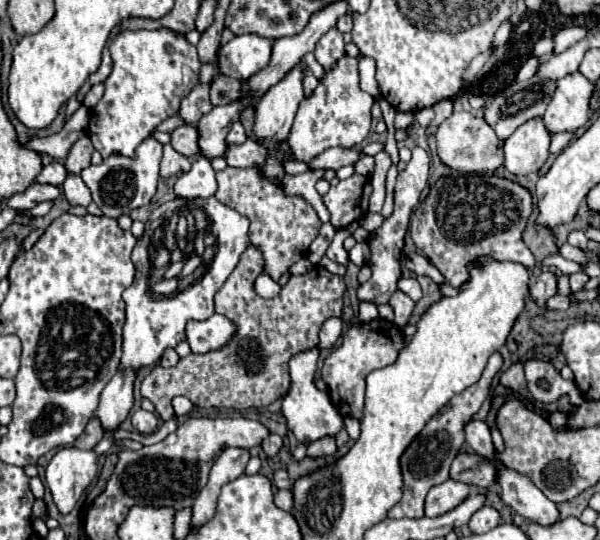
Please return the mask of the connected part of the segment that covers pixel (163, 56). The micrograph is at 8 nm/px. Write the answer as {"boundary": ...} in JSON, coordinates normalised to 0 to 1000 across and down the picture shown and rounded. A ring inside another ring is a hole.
{"boundary":[[[278,52],[205,56],[185,81],[188,133],[175,148],[175,174],[148,215],[148,256],[172,293],[188,285],[225,293],[225,274],[258,237],[298,207],[302,185],[332,156],[335,111],[328,89]]]}

